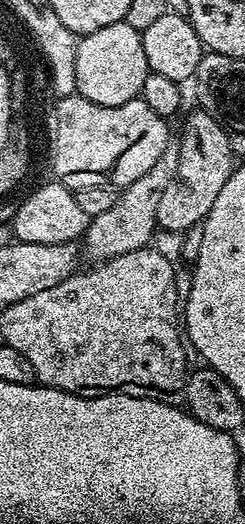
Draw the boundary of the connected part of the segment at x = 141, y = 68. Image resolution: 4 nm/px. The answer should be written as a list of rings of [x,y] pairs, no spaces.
[[[121,22],[114,26],[102,26],[102,30],[94,30],[94,34],[79,37],[74,74],[76,92],[98,106],[122,106],[137,99],[142,82],[146,82],[149,74],[141,32]]]

